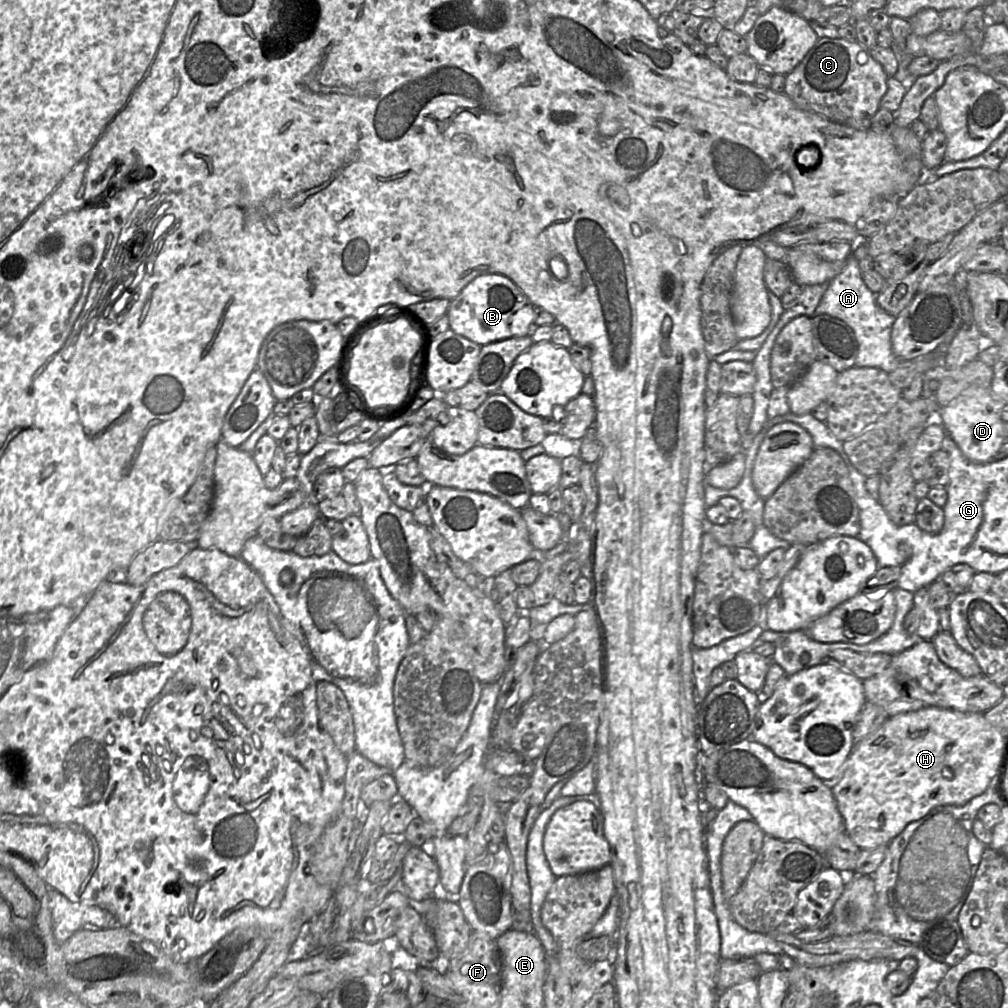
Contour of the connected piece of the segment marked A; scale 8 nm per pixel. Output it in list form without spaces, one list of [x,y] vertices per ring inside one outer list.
[[[850,255],[845,268],[828,282],[827,289],[813,315],[827,314],[845,322],[854,332],[858,342],[856,367],[874,367],[887,373],[901,367],[902,361],[896,357],[891,346],[891,332],[896,317],[887,313],[876,302],[877,295],[865,285],[859,261]]]

